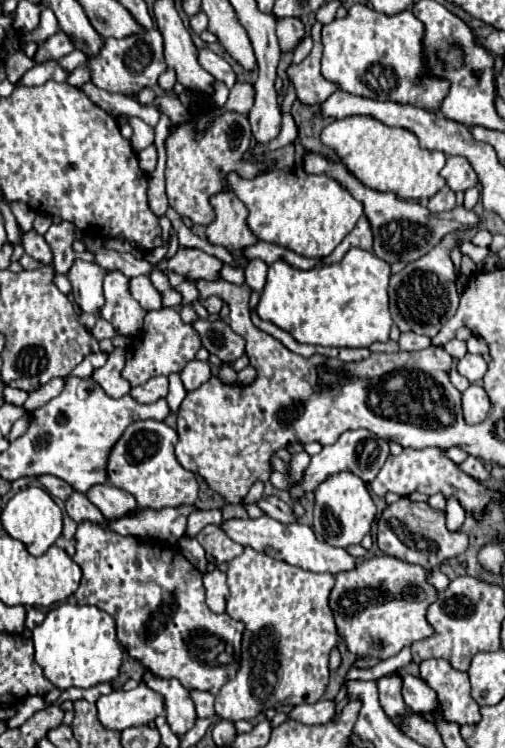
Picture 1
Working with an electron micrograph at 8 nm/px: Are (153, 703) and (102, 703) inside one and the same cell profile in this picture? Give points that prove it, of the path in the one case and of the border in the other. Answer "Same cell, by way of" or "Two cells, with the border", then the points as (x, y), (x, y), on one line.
Same cell, by way of (107, 710)

